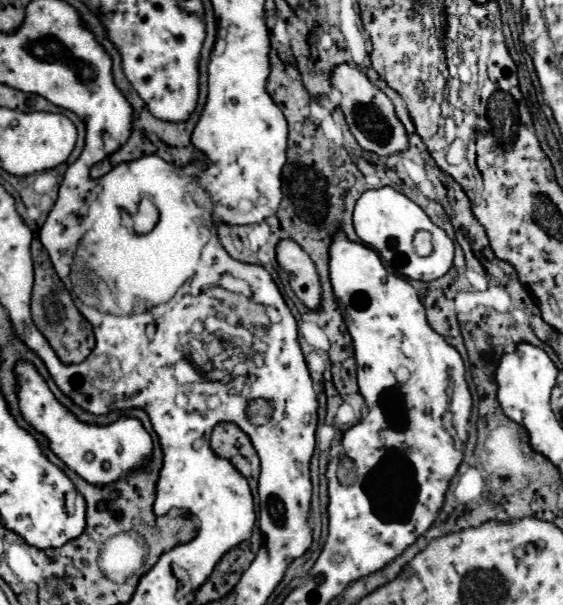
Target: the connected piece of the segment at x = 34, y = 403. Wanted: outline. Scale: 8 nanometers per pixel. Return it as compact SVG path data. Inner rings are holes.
M18 363L16 365L18 381L20 381L20 391L18 391L18 401L24 419L40 433L44 433L50 441L50 449L72 469L76 471L82 479L88 483L114 483L120 475L126 471L146 463L152 453L152 439L142 427L138 419L130 417L120 417L116 423L108 427L98 427L98 425L86 425L80 423L70 411L66 411L50 393L48 385L44 379L36 373L36 369L28 363ZM108 431L112 435L108 435ZM108 447L108 451L104 451Z

